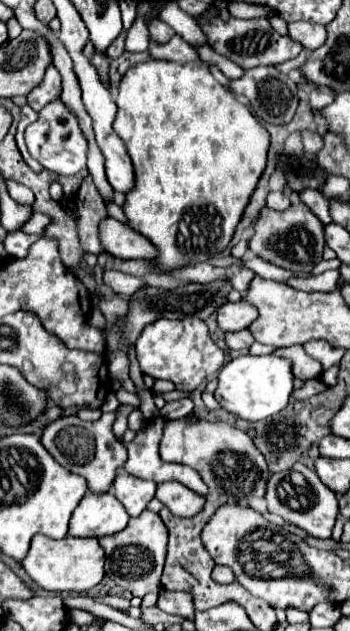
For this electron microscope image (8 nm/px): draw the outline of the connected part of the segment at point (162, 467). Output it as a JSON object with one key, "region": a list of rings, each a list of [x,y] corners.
{"region":[[[155,418],[147,424],[145,430],[137,432],[135,440],[127,444],[129,458],[123,468],[137,478],[153,480],[157,484],[174,480],[199,496],[207,496],[207,486],[193,468],[183,464],[169,464],[159,458],[159,440],[163,434],[163,424],[163,418]]]}

